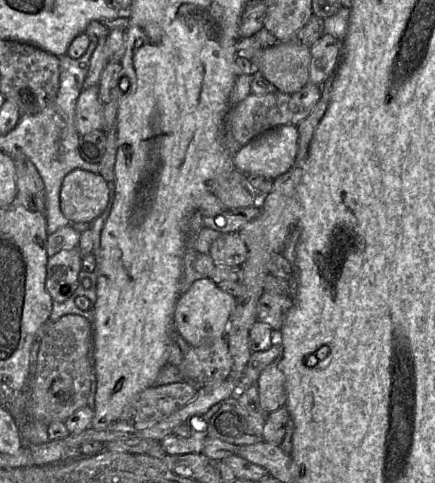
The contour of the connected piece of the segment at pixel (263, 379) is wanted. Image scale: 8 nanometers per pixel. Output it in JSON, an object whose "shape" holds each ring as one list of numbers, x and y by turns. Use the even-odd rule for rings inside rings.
{"shape":[[278,362,271,363,261,372,256,385,260,405,266,413,286,405,285,375,278,367]]}

